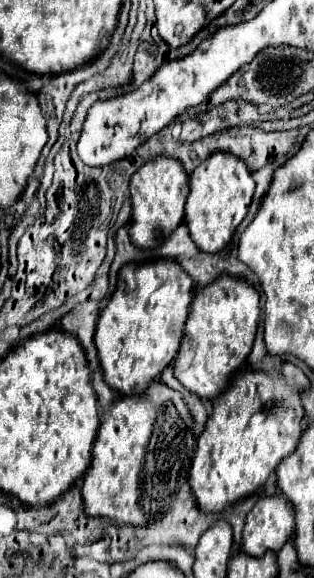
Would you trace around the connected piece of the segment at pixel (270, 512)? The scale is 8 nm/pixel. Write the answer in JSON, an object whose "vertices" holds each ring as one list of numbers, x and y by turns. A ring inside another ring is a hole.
{"vertices":[[261,497,247,513,243,527,243,551,263,557,265,551,279,551,293,537,295,513,285,497]]}

